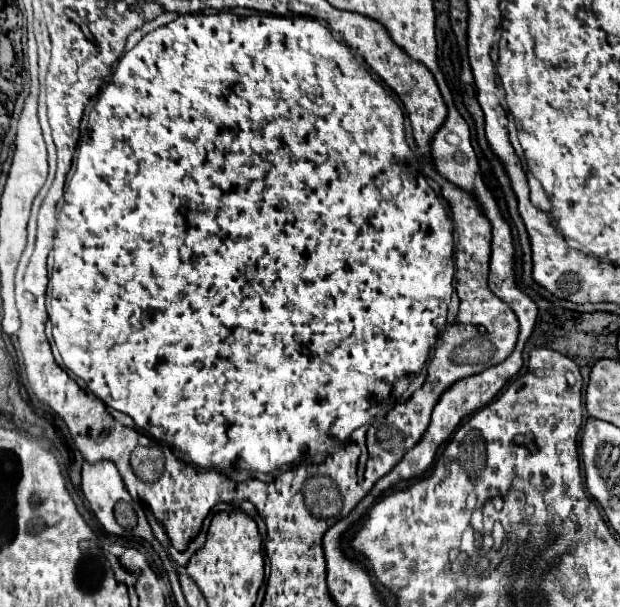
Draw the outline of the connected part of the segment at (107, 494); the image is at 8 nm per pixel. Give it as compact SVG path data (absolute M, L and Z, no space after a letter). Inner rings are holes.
M111 460L105 462L97 462L97 464L83 464L81 470L81 490L89 502L89 506L93 508L93 514L97 516L99 524L109 532L109 534L117 534L123 536L125 528L121 528L113 516L113 506L119 500L129 500L131 496L115 468L115 464ZM111 510L109 516L103 516L103 512Z

